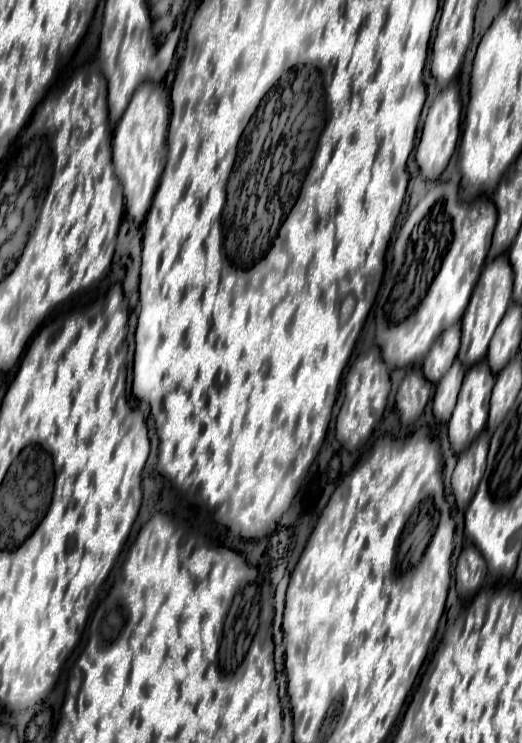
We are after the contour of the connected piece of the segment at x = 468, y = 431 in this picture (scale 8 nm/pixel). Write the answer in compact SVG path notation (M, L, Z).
M480 360L466 370L458 402L448 420L448 436L458 452L462 452L482 430L488 420L488 402L496 382L488 360Z

